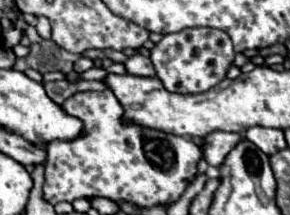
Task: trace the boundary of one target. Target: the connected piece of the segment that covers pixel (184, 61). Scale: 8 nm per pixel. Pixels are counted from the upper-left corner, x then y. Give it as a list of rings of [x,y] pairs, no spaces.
[[[189,28],[177,34],[165,34],[151,48],[149,58],[165,90],[179,94],[195,94],[213,88],[227,76],[227,70],[233,66],[235,60],[235,50],[229,42],[229,36],[223,30]]]

